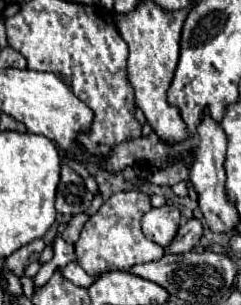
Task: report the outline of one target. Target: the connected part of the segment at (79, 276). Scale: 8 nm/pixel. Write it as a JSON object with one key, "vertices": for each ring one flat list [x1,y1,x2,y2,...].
{"vertices":[[71,261,71,263,67,263,65,267,59,267,57,269,59,273,61,273,61,277,65,277,67,281,71,281,73,285,79,285,79,287,85,287,85,289,89,289,103,273,97,273,97,275,89,275,87,271,83,271,75,261]]}

